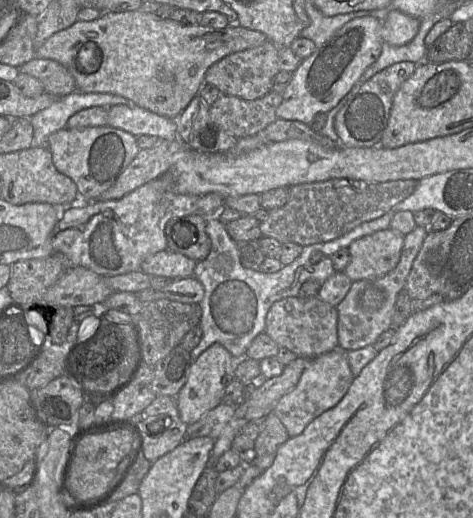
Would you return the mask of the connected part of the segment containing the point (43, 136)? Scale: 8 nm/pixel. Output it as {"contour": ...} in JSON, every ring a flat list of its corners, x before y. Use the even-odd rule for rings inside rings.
{"contour":[[75,91,58,98,48,108,29,118,34,131,32,147,46,146,49,136,66,128,68,119,78,111,94,106,111,107,117,104,135,106,132,101,109,93]]}

